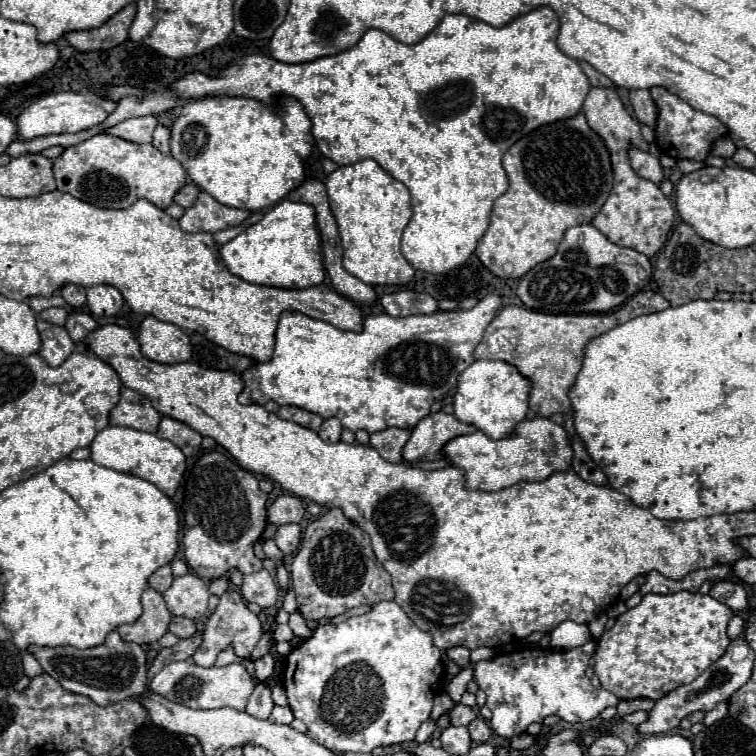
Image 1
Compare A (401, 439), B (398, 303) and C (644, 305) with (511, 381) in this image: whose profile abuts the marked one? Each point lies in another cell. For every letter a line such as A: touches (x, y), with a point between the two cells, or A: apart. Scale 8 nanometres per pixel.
A: apart
B: apart
C: touches (519, 374)

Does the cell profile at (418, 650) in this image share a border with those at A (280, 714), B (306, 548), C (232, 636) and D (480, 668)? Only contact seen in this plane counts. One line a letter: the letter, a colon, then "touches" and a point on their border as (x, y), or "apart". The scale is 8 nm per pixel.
A: touches (291, 711)
B: touches (382, 600)
C: apart
D: apart

